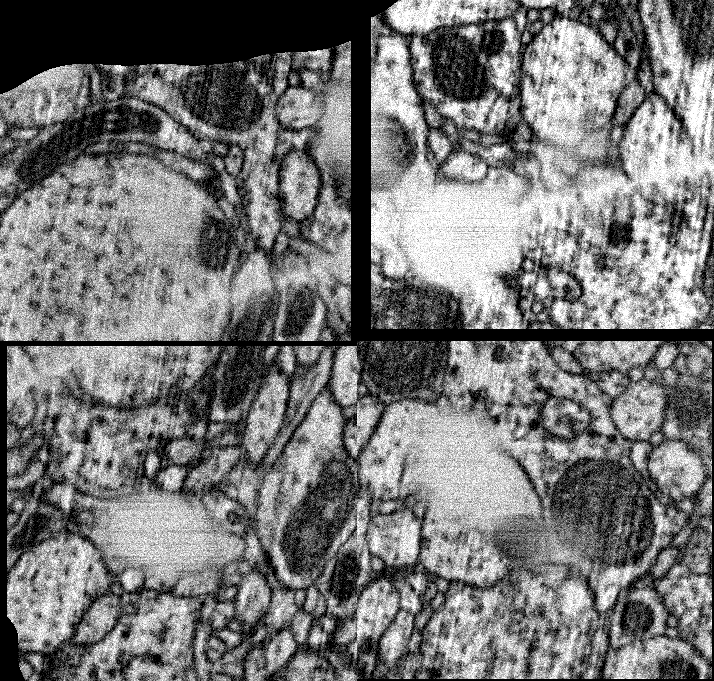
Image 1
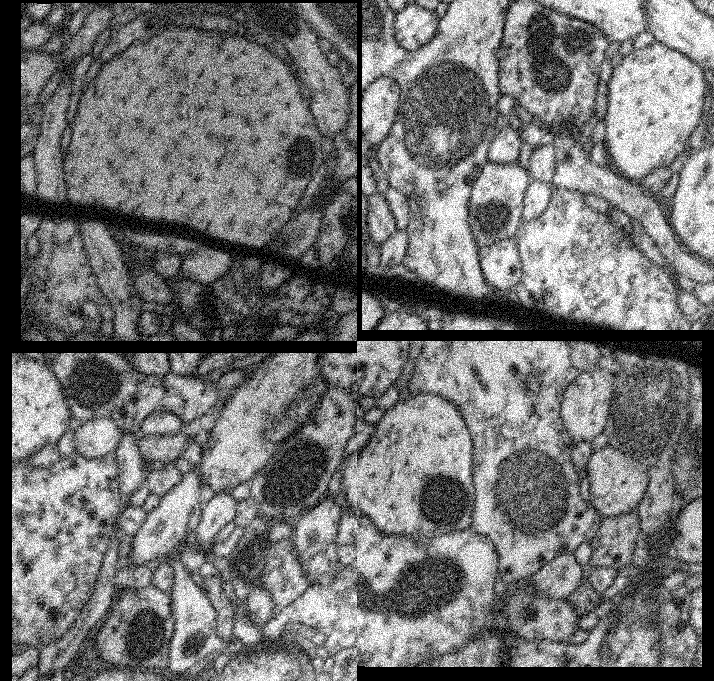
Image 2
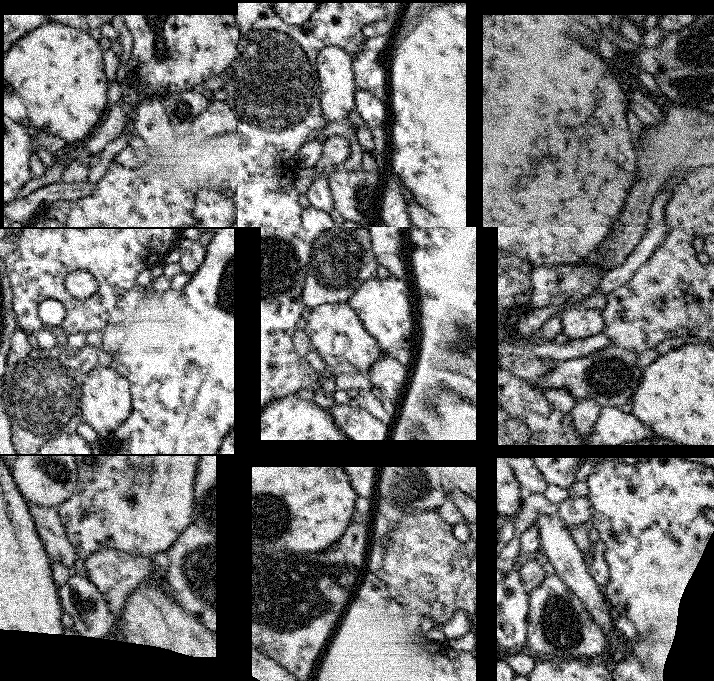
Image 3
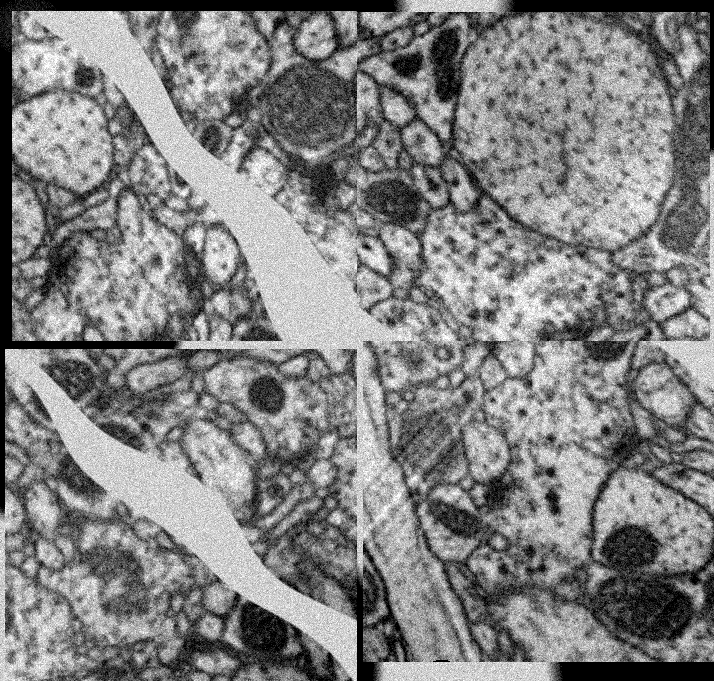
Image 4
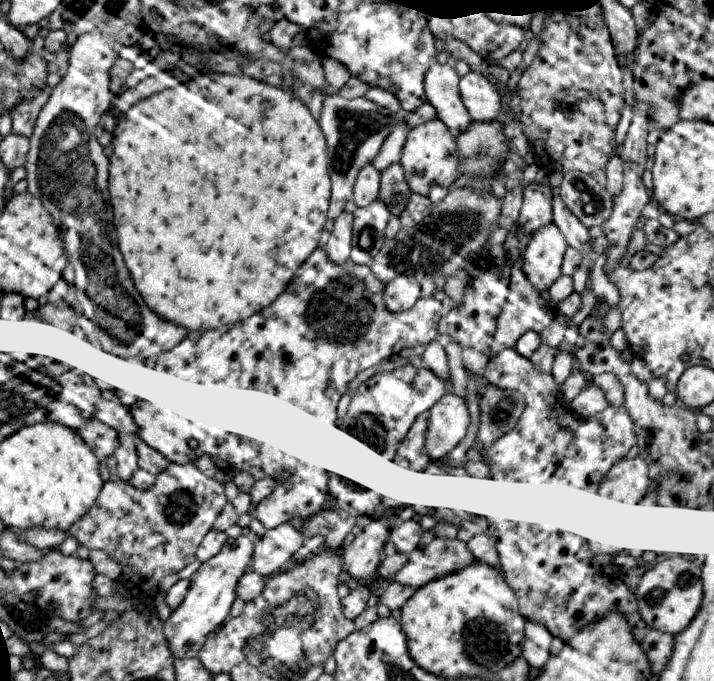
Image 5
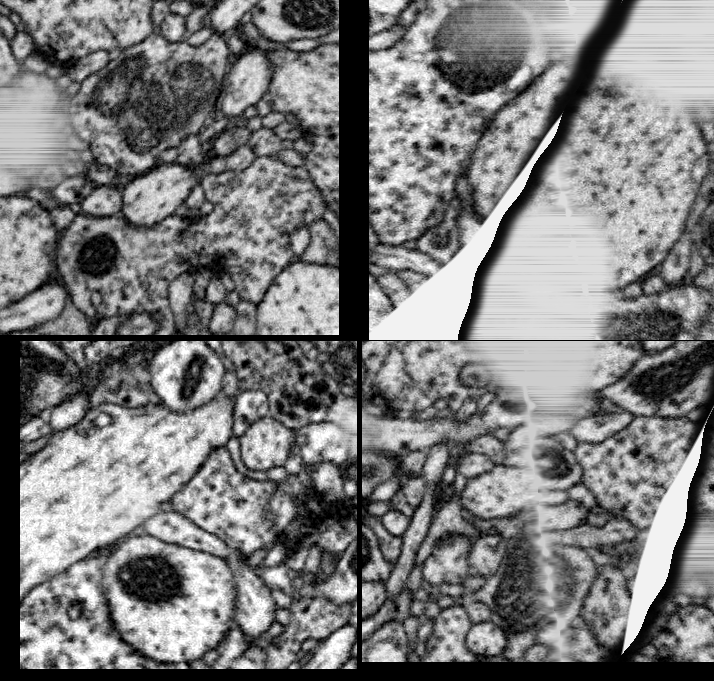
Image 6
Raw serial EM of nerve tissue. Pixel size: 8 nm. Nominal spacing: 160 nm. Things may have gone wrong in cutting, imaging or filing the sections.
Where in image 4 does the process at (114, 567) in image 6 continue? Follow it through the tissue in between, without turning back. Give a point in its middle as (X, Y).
(648, 528)

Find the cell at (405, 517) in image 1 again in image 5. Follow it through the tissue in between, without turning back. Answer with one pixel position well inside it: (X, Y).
(441, 557)

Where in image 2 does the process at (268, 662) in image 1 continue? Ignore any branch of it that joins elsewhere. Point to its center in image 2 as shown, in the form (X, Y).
(219, 511)

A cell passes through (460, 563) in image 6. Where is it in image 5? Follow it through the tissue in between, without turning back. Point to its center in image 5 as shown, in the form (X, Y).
(547, 469)

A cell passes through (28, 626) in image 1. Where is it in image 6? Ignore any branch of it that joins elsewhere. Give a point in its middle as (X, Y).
(307, 321)

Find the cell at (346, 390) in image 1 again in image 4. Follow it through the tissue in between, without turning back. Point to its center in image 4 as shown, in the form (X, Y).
(401, 243)

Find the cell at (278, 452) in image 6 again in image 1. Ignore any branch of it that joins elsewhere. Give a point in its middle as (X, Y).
(639, 412)

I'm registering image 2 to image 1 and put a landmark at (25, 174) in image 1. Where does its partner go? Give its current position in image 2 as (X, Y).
(140, 26)

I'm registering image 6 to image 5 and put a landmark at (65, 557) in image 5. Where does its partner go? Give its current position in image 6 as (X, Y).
(235, 310)

